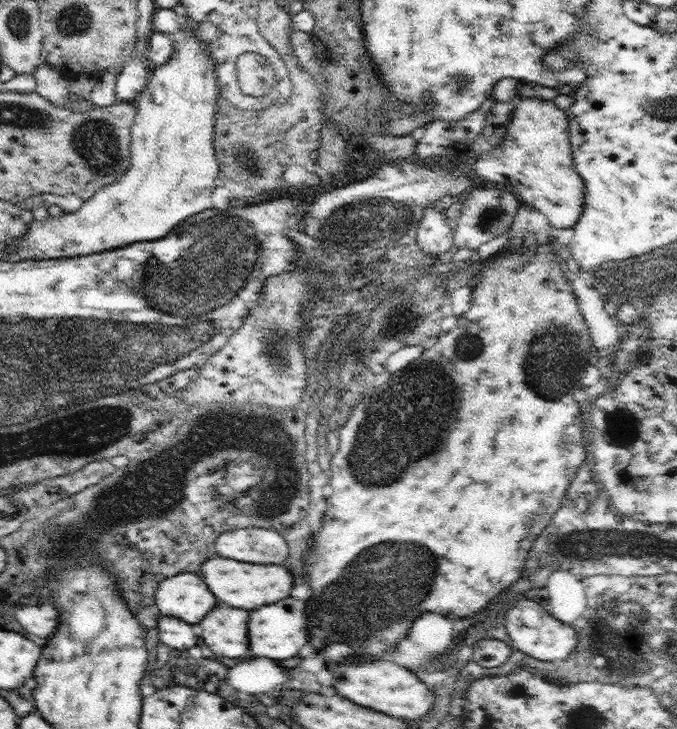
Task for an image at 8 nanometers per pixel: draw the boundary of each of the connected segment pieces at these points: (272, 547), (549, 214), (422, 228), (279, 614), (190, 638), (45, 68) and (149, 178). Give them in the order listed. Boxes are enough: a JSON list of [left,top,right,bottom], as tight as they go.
[[216,528,288,564],[475,98,585,228],[414,204,455,256],[250,598,308,660],[155,616,198,650],[36,63,72,107],[3,26,220,262]]

